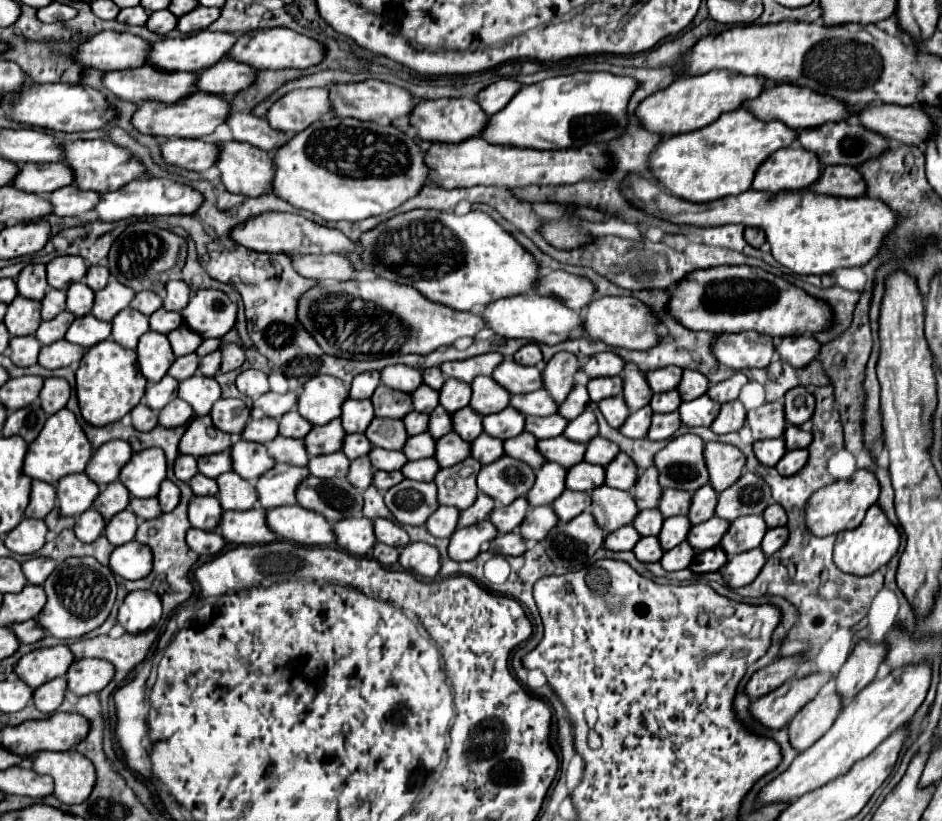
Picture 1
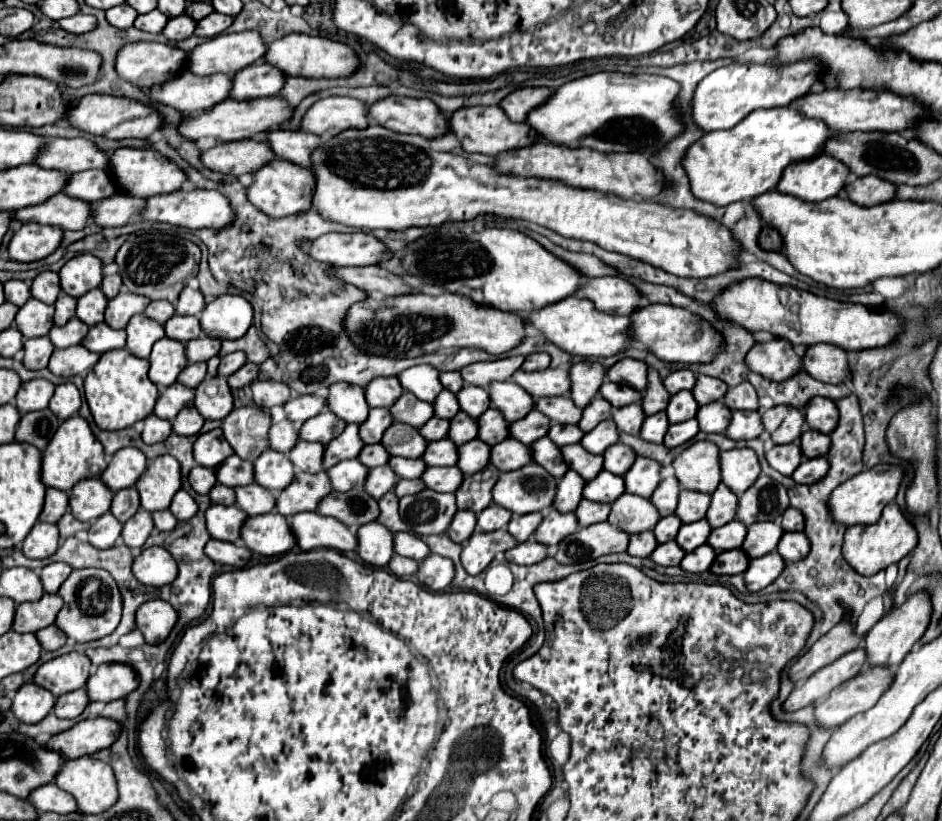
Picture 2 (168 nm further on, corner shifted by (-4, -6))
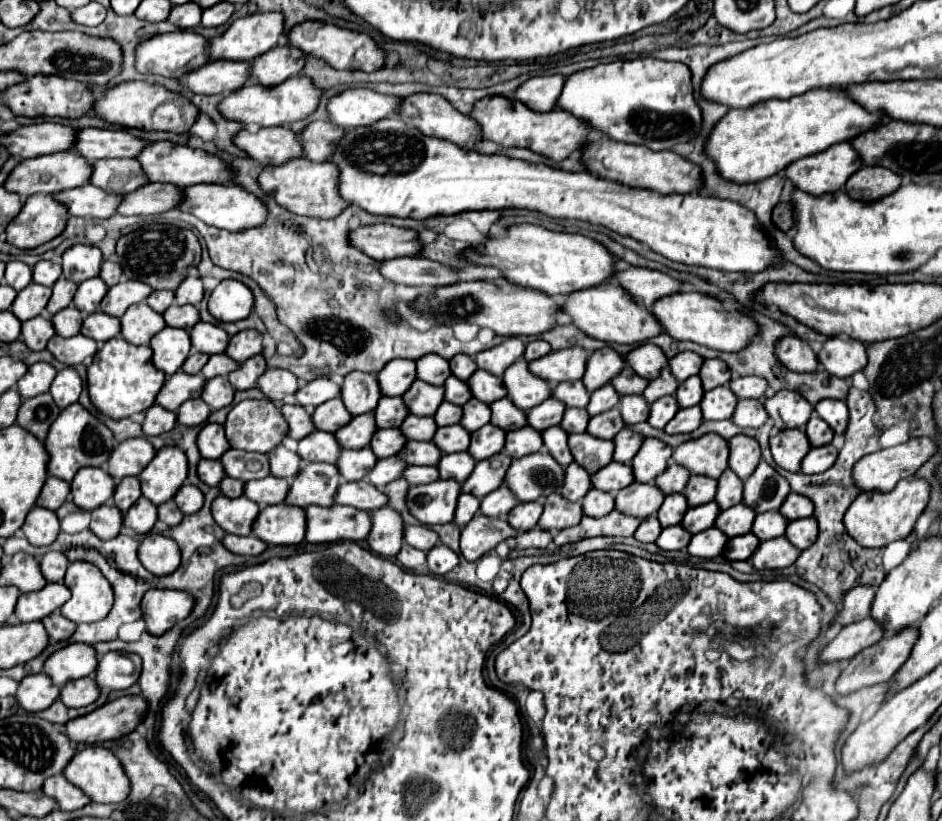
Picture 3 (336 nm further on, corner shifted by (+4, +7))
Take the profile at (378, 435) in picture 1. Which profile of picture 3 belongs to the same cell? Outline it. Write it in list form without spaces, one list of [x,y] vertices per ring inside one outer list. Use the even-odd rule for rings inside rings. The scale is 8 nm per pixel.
[[[410,414],[410,416],[402,422],[400,430],[404,432],[404,436],[406,436],[408,440],[432,440],[434,434],[436,434],[436,430],[438,430],[438,426],[436,426],[436,422],[434,422],[432,416],[420,418],[420,416]]]

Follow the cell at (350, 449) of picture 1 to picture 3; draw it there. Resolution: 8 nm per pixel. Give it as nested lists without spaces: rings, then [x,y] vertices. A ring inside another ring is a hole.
[[[398,428],[378,430],[370,442],[370,448],[378,458],[388,458],[396,456],[402,450],[402,446],[406,446],[406,442],[408,442],[406,436]]]

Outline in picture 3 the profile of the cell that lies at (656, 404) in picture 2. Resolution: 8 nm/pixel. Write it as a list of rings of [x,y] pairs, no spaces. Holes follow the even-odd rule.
[[[664,368],[662,374],[648,384],[648,388],[644,390],[642,396],[646,398],[648,404],[652,404],[652,402],[656,402],[656,400],[662,398],[662,396],[674,394],[674,390],[678,390],[678,380],[674,378],[674,374],[672,374],[668,368]]]

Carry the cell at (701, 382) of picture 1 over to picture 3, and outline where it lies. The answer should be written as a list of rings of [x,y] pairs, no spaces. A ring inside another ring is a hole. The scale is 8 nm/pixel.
[[[706,360],[700,370],[700,378],[702,378],[704,390],[708,392],[716,386],[724,386],[730,382],[730,368],[722,360]]]

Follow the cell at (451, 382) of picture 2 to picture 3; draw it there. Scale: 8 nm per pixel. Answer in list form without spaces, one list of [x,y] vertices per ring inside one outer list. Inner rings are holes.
[[[466,354],[454,356],[454,358],[450,360],[450,368],[452,368],[452,374],[458,376],[460,380],[468,380],[468,378],[478,370],[474,358],[470,358],[470,356],[466,356]]]

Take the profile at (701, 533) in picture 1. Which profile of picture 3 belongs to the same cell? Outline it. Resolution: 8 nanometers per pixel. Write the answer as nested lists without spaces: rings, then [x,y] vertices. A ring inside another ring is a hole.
[[[736,504],[736,506],[732,506],[730,510],[724,510],[718,516],[716,528],[720,528],[728,538],[744,536],[744,534],[750,532],[754,518],[756,518],[756,514],[754,514],[754,510],[750,510],[750,506]]]

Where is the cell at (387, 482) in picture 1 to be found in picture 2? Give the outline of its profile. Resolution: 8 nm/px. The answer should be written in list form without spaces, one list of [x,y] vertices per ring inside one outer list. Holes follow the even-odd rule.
[[[400,479],[396,485],[394,485],[394,495],[396,497],[404,497],[404,495],[414,495],[418,491],[424,489],[424,483],[420,479],[416,481],[408,481],[408,479]]]

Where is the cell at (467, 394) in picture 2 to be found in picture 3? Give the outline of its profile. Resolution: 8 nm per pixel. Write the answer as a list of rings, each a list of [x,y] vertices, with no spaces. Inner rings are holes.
[[[476,370],[474,378],[468,380],[468,386],[470,386],[474,398],[478,398],[486,404],[496,402],[498,398],[506,396],[506,388],[502,386],[502,380],[486,370]]]

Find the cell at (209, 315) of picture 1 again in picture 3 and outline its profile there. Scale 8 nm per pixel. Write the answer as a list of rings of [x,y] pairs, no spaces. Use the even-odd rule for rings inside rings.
[[[222,280],[208,300],[210,314],[220,322],[238,322],[250,316],[254,308],[252,290],[238,280]]]

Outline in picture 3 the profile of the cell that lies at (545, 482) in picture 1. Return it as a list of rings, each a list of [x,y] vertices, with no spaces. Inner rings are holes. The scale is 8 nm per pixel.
[[[572,462],[566,468],[566,482],[562,486],[562,496],[568,498],[570,502],[580,502],[590,488],[592,488],[590,474],[586,470],[582,470],[582,466]]]

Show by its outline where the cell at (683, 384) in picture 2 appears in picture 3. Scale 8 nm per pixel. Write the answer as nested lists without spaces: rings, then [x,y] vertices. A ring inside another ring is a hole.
[[[682,352],[682,354],[676,354],[674,358],[670,358],[670,370],[674,372],[678,382],[684,382],[686,378],[698,374],[698,370],[702,368],[702,362],[704,362],[702,356],[694,354],[694,352]]]

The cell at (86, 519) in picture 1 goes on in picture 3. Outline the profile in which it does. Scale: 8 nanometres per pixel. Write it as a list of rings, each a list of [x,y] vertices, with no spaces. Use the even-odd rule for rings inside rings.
[[[104,504],[96,510],[92,510],[90,530],[102,540],[110,540],[110,538],[116,538],[120,534],[122,520],[124,520],[124,514],[116,506]]]

